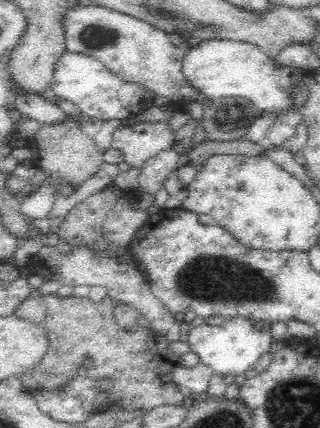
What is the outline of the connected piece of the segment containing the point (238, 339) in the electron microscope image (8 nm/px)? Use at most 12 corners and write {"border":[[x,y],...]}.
{"border":[[242,314],[190,327],[188,343],[214,373],[253,369],[272,322]]}

